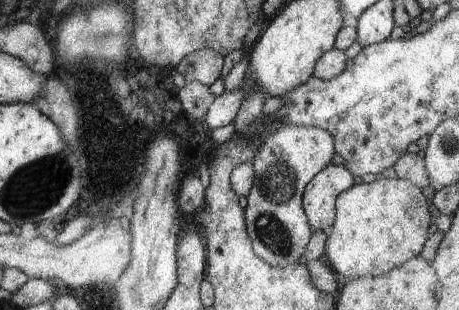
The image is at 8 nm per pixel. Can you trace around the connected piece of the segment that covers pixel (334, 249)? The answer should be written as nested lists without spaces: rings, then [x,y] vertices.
[[[379,175],[373,182],[355,184],[336,197],[336,218],[327,231],[323,259],[342,282],[363,276],[380,276],[421,253],[428,240],[428,228],[433,224],[433,217],[420,189],[408,179],[386,179]]]

